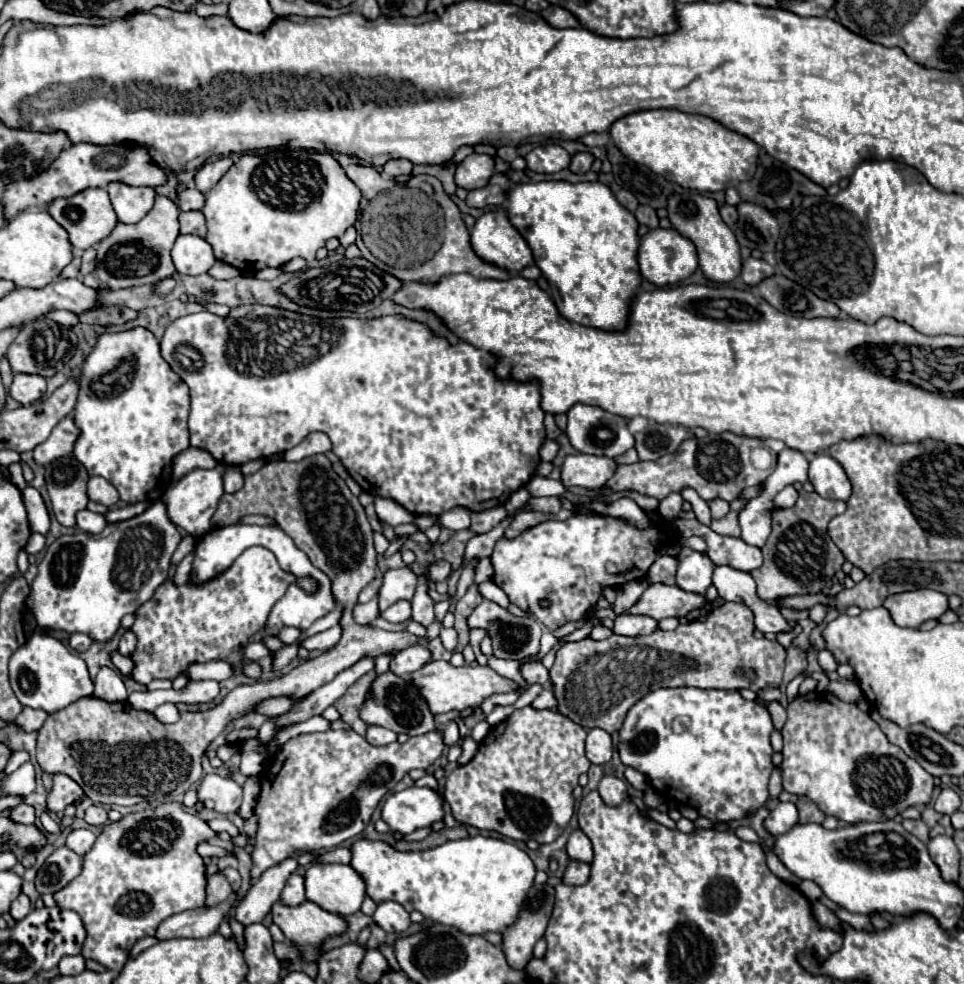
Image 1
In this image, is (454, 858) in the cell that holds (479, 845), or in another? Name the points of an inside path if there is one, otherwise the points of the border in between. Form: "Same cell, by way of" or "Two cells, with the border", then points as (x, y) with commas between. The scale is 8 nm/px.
Same cell, by way of (466, 854)

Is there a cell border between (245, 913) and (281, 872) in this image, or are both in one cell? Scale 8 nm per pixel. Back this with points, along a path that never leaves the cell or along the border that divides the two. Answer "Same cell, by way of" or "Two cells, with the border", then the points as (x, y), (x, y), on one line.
Same cell, by way of (243, 911)

